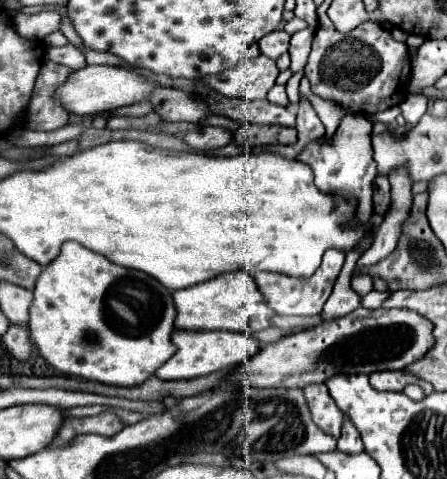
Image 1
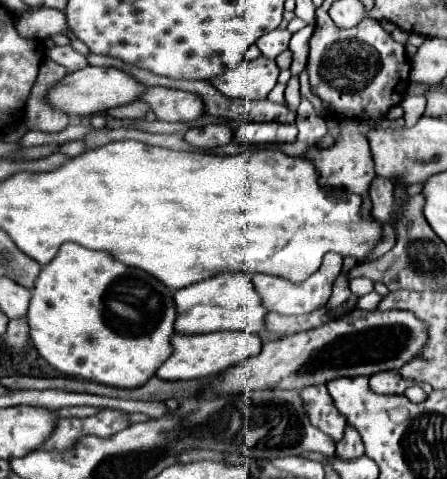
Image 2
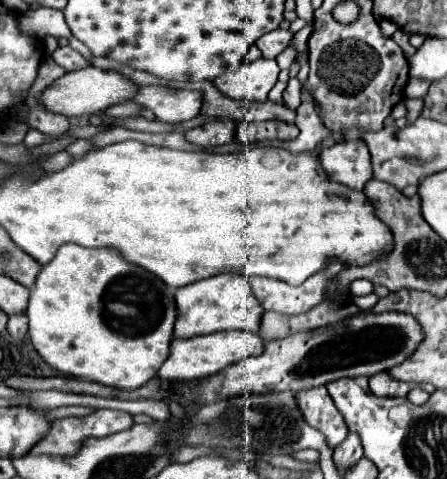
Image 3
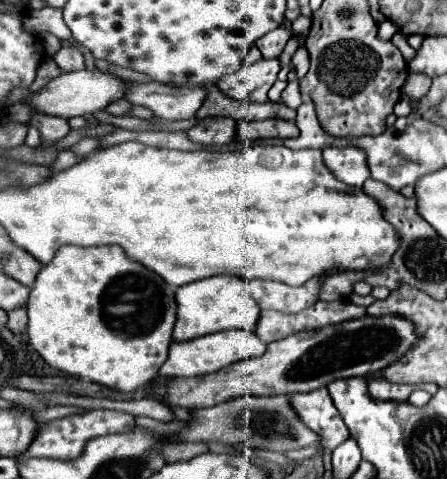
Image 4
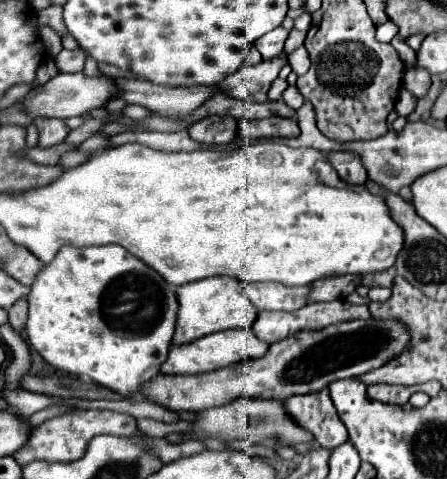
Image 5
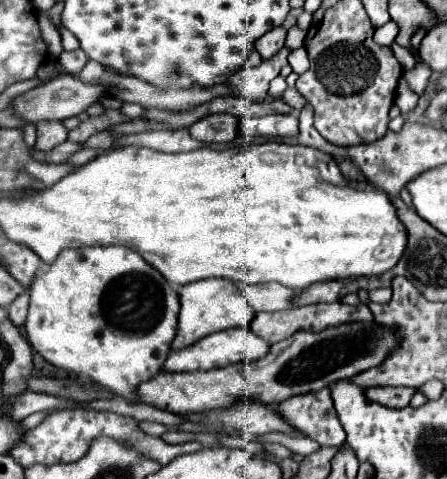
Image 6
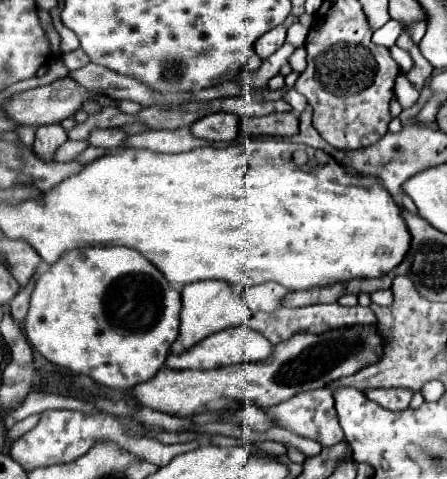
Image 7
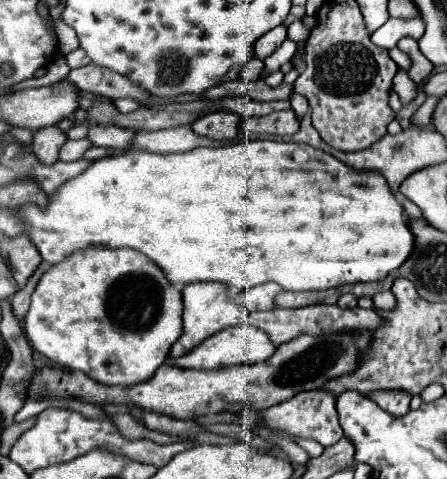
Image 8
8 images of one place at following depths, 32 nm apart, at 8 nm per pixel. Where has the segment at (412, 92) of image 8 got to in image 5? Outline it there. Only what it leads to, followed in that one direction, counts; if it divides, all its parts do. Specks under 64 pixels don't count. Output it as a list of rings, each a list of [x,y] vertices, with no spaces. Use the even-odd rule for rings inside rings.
[[[402,90],[400,96],[398,96],[398,102],[396,102],[396,112],[398,112],[398,116],[408,116],[414,108],[416,108],[416,98],[414,98],[410,92]]]

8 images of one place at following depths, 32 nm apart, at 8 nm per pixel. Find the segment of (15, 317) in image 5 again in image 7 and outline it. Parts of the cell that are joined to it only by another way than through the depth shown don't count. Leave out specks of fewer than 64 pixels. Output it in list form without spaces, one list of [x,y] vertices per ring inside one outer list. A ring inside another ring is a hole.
[[[36,276],[30,280],[28,286],[24,286],[16,296],[14,300],[10,302],[10,316],[14,318],[14,322],[22,322],[26,318],[26,312],[28,312],[28,304],[30,304],[30,294],[32,294],[32,288],[34,288],[34,282],[36,282]]]

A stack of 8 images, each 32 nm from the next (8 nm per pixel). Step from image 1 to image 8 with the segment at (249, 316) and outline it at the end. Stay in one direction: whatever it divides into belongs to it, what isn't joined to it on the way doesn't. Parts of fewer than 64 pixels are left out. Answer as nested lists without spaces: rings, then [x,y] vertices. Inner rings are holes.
[[[196,282],[196,284],[186,284],[182,290],[182,300],[184,300],[184,312],[182,312],[182,336],[176,340],[176,344],[172,346],[170,358],[178,358],[186,352],[190,352],[194,346],[198,346],[202,340],[206,340],[208,336],[240,324],[246,320],[248,310],[236,302],[234,298],[228,296],[228,286],[220,284],[220,282]]]

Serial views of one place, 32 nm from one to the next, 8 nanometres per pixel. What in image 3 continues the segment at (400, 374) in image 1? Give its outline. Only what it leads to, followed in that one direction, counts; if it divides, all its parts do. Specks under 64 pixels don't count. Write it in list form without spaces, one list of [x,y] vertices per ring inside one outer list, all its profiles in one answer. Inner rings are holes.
[[[380,372],[380,374],[370,378],[370,390],[376,396],[400,396],[400,398],[404,398],[412,386],[416,386],[416,384],[400,382],[396,378],[392,378],[388,372]]]

